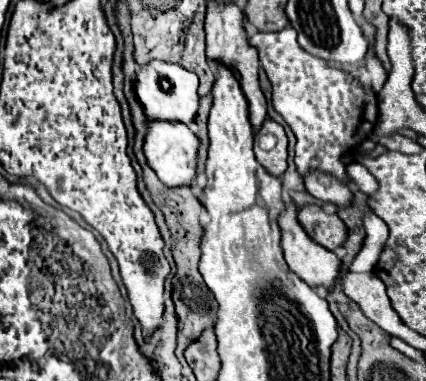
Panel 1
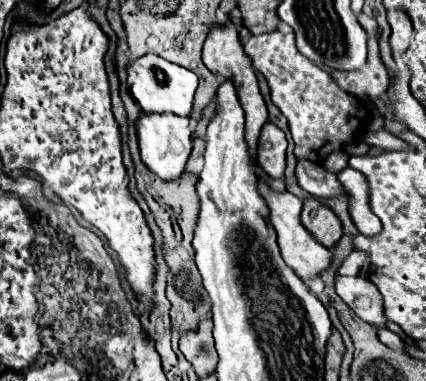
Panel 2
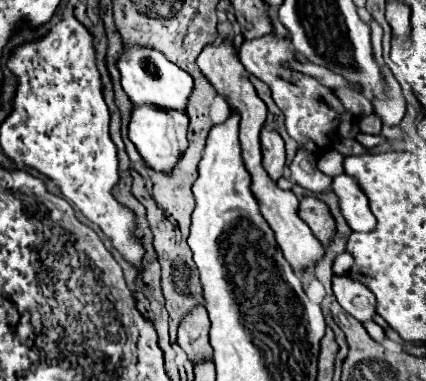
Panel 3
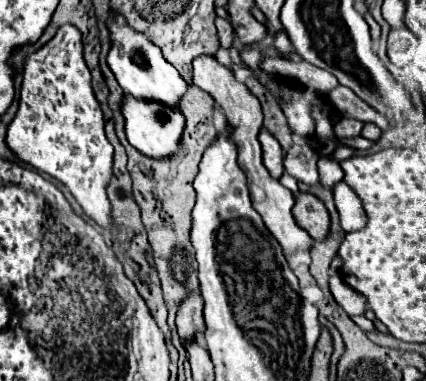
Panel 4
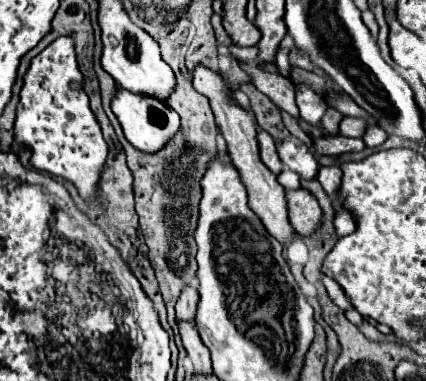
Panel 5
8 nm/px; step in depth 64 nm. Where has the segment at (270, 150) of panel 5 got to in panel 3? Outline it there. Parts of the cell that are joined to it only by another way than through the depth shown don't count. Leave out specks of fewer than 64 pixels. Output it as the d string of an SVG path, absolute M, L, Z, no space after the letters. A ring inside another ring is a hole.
M264 128L260 132L262 144L262 166L272 180L278 180L284 172L284 140L276 130Z

